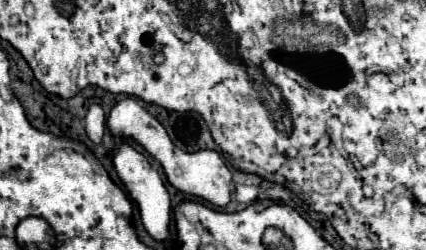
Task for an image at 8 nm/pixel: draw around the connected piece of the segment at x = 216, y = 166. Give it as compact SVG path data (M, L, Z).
M125 98L119 104L115 104L115 108L107 118L107 128L113 136L133 138L135 142L139 142L163 166L169 184L175 186L177 190L203 198L213 206L225 206L231 200L231 172L225 166L221 154L215 150L199 150L199 152L179 150L171 142L165 128L159 124L159 120L153 118L141 104L137 104L137 100Z

